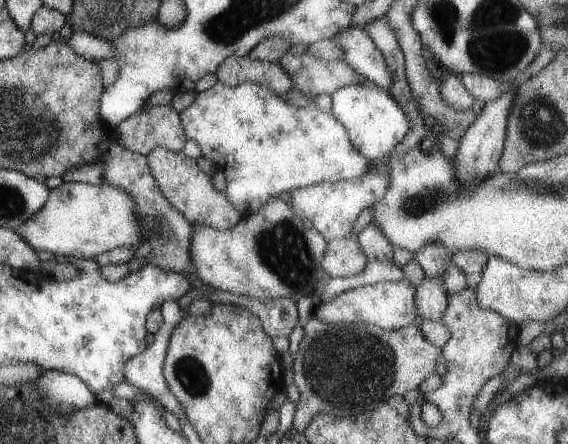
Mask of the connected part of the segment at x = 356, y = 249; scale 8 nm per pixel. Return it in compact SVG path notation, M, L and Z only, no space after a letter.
M350 236L328 241L321 265L330 278L351 277L361 273L368 261L360 243Z

